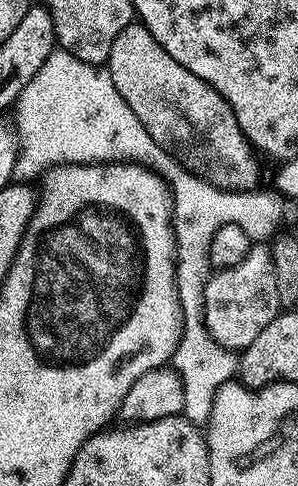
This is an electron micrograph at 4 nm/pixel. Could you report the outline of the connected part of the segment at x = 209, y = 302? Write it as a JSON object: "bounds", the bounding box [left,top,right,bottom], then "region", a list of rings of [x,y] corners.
{"bounds":[203,243,279,351],"region":[[[263,243],[252,244],[249,255],[245,255],[237,267],[212,272],[205,289],[203,317],[215,341],[232,351],[241,351],[249,347],[249,343],[253,343],[259,332],[279,314],[279,298],[269,295],[269,278],[272,273],[271,251]]]}

